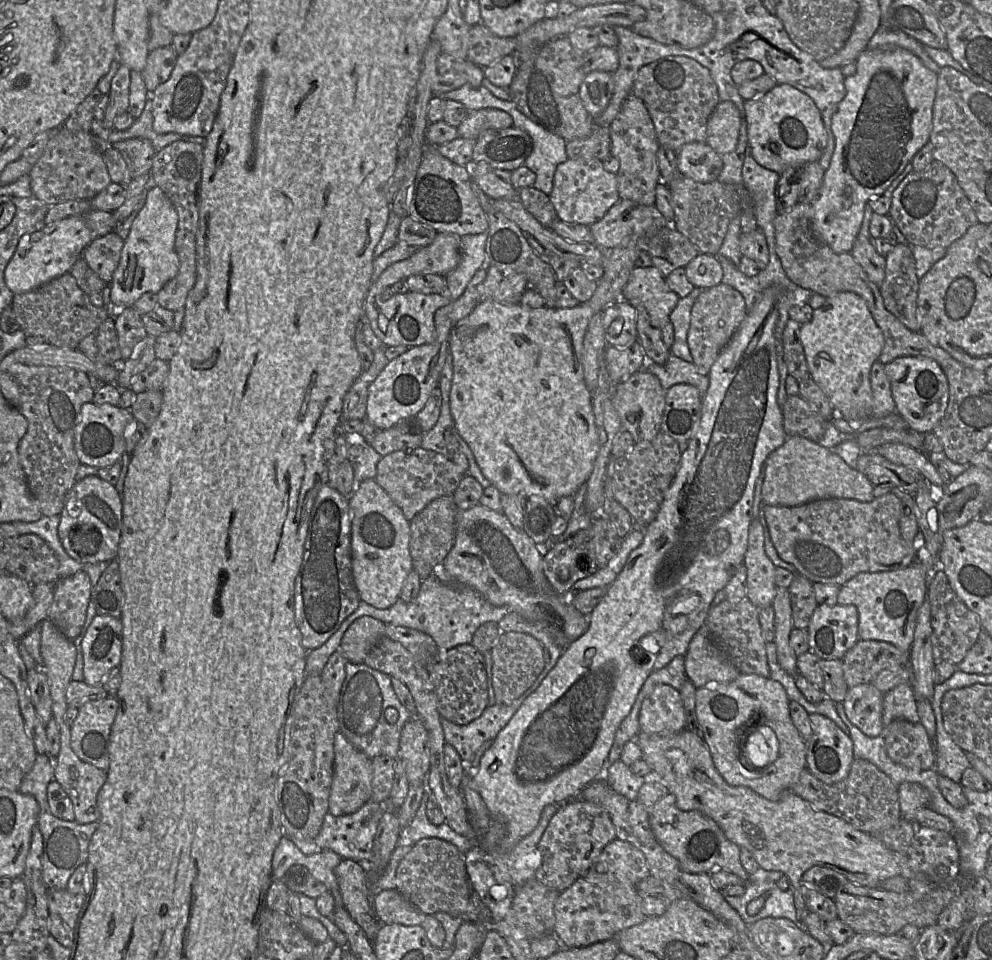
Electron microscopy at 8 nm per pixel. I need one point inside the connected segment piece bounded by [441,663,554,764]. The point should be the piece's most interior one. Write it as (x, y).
(466, 739)

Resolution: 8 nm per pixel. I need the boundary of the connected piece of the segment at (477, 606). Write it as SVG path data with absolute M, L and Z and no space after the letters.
M432 573L421 581L419 594L411 602L404 602L399 598L389 608L379 609L360 600L358 608L343 621L339 629L322 646L308 651L306 675L322 673L329 657L335 651L340 650L341 640L349 626L361 616L371 616L385 624L404 626L428 634L437 644L439 661L443 661L450 649L461 644L470 644L475 631L482 624L487 622L498 624L508 612L506 607L491 604L475 590L443 582L436 573Z

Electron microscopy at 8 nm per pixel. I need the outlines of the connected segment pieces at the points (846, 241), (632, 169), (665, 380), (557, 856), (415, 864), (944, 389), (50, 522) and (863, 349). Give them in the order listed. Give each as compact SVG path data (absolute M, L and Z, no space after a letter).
M866 48L855 64L855 74L844 79L846 95L831 121L835 148L830 165L811 201L812 230L835 253L850 253L868 201L882 196L929 141L938 86L938 75L903 48Z
M631 93L610 125L611 155L619 160L617 189L620 199L649 206L655 204L655 188L660 182L657 165L659 143L650 115L641 99Z
M672 353L664 365L645 359L641 371L655 375L665 390L668 390L675 384L693 385L698 389L702 400L709 388L709 378L707 375L699 374L693 363L686 362Z
M578 798L564 802L539 841L542 861L534 878L549 888L563 892L587 872L604 847L614 839L615 827L604 808Z
M423 838L415 843L400 861L395 874L395 890L426 915L445 912L465 917L474 914L465 854L439 838Z
M905 356L884 364L884 371L890 382L895 411L905 419L909 428L931 432L943 417L949 398L947 378L940 365L924 356Z
M60 515L42 516L36 522L13 522L19 535L35 534L43 539L52 549L59 561L59 569L64 566L66 557L70 557L62 547L58 536Z
M840 292L825 298L820 308L813 309L811 320L800 325L800 341L811 379L827 396L837 416L847 422L871 420L869 374L883 349L883 333L859 295Z

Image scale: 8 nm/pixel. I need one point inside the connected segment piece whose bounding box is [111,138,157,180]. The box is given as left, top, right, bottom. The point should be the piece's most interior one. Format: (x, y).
(138, 153)

